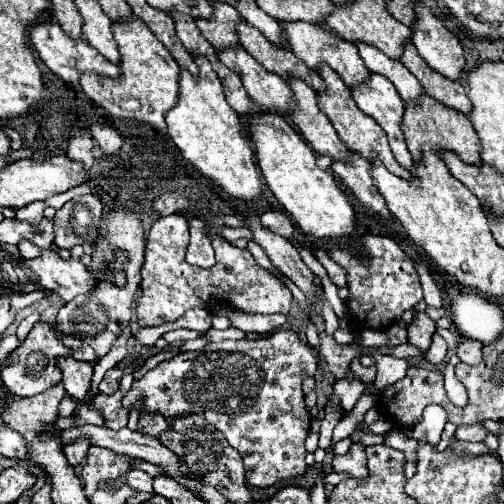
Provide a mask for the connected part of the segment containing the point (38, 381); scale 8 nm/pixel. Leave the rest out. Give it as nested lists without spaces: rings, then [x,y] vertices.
[[[45,322],[35,324],[35,328],[29,332],[23,344],[9,354],[9,364],[1,370],[1,380],[9,388],[9,392],[13,392],[15,396],[35,396],[61,382],[61,372],[55,366],[55,358],[71,356],[71,352],[59,342],[59,336],[61,332]]]

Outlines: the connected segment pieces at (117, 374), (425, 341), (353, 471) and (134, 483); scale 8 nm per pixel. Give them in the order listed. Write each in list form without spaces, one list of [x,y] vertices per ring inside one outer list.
[[[113,366],[111,370],[107,370],[103,380],[101,380],[101,384],[99,384],[99,392],[101,394],[113,394],[119,388],[119,380],[121,380],[123,374],[125,372],[119,366]]]
[[[417,312],[411,324],[407,326],[407,342],[425,352],[431,346],[433,332],[435,332],[435,322],[425,312]]]
[[[353,444],[345,456],[335,456],[331,466],[333,466],[333,472],[349,474],[355,480],[365,480],[369,476],[367,458],[361,444]]]
[[[137,468],[129,470],[125,476],[125,482],[139,492],[153,492],[153,478],[143,470],[137,470]]]

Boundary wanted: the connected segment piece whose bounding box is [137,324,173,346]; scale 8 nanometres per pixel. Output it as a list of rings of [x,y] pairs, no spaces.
[[[163,324],[163,326],[155,326],[155,328],[143,328],[143,330],[139,330],[137,338],[139,338],[141,344],[151,346],[151,344],[153,344],[151,340],[157,340],[157,338],[159,338],[161,334],[165,334],[167,330],[173,330],[173,326],[171,326],[171,324]]]

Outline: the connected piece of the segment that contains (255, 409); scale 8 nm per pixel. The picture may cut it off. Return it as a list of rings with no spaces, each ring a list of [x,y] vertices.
[[[279,330],[267,338],[259,340],[223,340],[211,342],[201,350],[177,352],[175,358],[159,362],[151,372],[129,388],[123,396],[123,406],[127,410],[139,408],[139,412],[161,414],[163,418],[177,418],[185,414],[203,414],[205,420],[215,426],[227,442],[243,456],[247,482],[253,486],[273,486],[281,480],[301,476],[305,472],[305,438],[309,434],[311,416],[303,402],[303,378],[315,376],[317,360],[311,354],[311,348],[303,344],[293,330]]]

